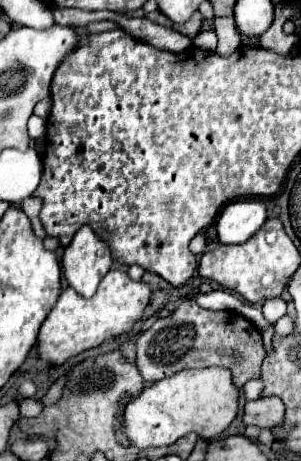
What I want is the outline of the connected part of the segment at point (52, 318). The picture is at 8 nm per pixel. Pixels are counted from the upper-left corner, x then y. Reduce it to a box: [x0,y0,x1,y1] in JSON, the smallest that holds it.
[37,267,151,365]

